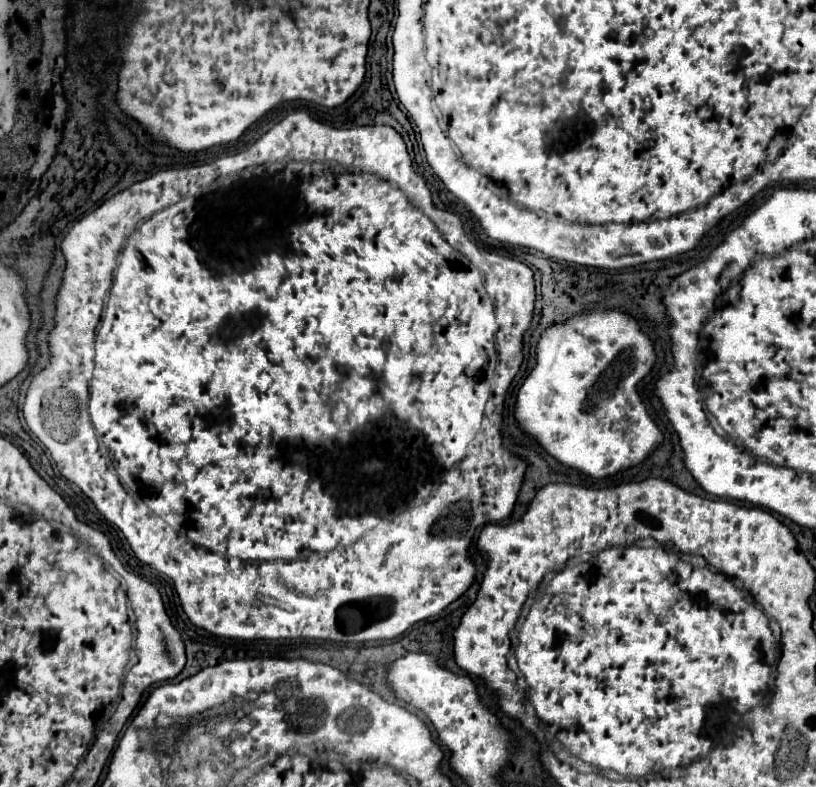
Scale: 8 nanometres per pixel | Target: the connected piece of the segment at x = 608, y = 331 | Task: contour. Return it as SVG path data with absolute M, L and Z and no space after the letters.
M619 310L587 312L565 324L555 324L543 332L537 344L537 364L519 388L515 418L561 464L573 466L591 478L613 476L617 470L643 462L663 438L637 392L637 384L649 374L653 362L651 340L639 330L633 318Z

